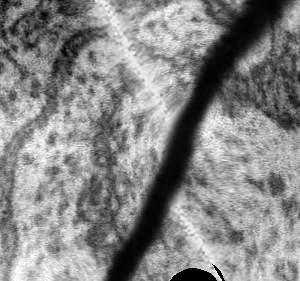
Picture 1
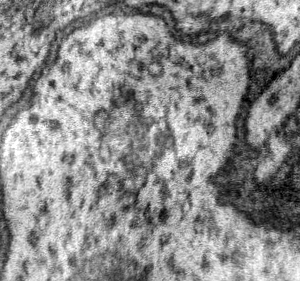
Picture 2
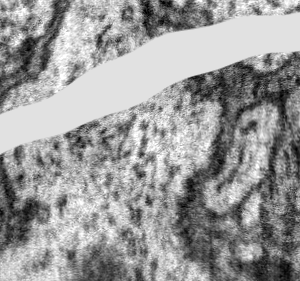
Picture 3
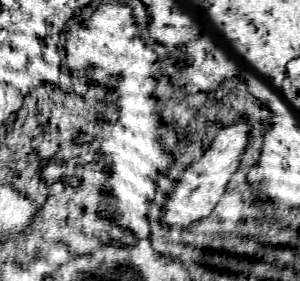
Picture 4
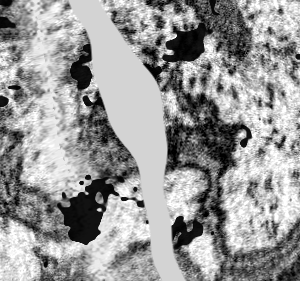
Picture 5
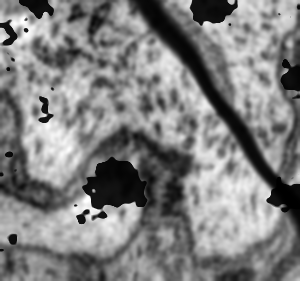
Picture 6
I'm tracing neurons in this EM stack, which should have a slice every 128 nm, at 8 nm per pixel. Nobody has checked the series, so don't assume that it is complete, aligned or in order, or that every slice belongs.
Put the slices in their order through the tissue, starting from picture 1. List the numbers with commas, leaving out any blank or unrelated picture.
1, 2, 3, 4, 5, 6

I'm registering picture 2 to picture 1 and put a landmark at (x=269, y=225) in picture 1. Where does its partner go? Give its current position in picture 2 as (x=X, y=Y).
(x=293, y=244)

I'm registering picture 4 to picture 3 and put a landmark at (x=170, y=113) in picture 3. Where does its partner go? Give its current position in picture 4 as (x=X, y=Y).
(x=174, y=72)

